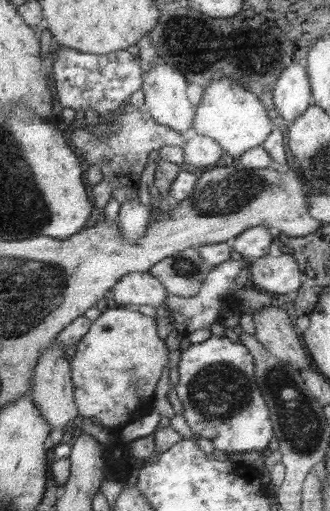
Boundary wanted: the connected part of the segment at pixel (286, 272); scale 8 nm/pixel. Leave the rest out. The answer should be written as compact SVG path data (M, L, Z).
M291 254L263 256L252 262L250 282L266 294L294 296L302 288L305 275Z

